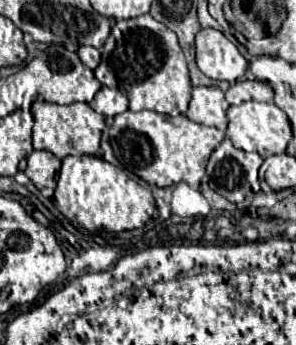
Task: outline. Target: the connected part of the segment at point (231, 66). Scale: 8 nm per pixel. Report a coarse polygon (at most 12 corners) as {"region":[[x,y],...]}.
{"region":[[214,28],[196,34],[196,64],[208,78],[236,82],[248,68]]}

